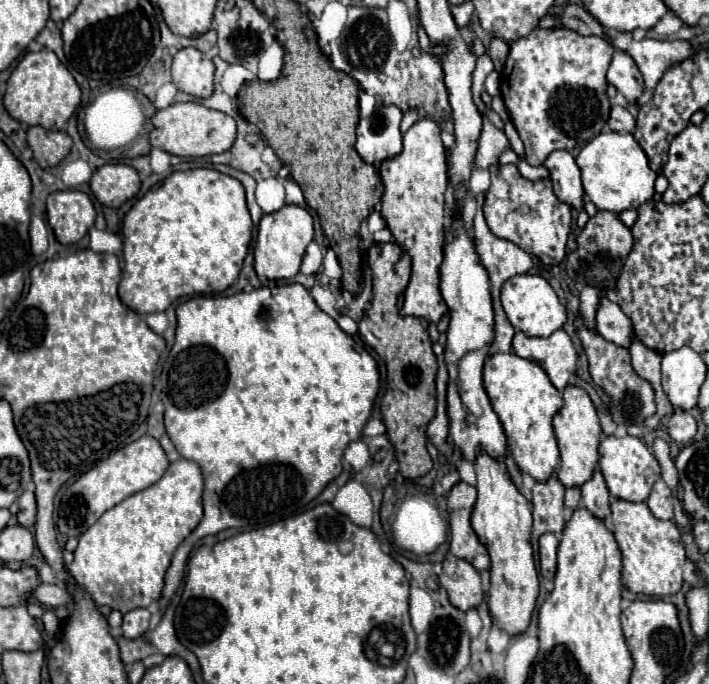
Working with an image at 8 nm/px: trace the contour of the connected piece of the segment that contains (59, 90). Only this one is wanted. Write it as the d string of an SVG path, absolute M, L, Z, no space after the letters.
M41 49L37 53L25 53L17 63L7 81L3 103L9 115L19 123L41 125L45 129L59 131L65 127L65 123L81 103L81 89L67 67L57 59L57 55L53 51Z

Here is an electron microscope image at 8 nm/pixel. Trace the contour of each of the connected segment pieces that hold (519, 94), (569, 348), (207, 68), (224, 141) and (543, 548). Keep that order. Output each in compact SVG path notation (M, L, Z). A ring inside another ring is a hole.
M537 27L527 37L517 39L515 45L511 43L509 59L513 59L513 69L501 93L511 121L525 143L529 165L543 165L553 151L573 151L603 131L611 113L605 79L611 55L613 45L605 37L585 37L571 29L545 31Z
M557 329L545 339L527 337L525 333L517 331L513 337L513 349L519 357L539 363L559 391L567 387L569 377L577 369L577 351L563 329Z
M193 47L177 51L171 65L171 77L177 89L197 99L209 97L213 93L213 71L213 61Z
M173 103L167 109L157 111L151 117L151 123L153 123L153 131L149 133L151 145L179 157L203 157L223 153L233 145L237 135L235 121L231 115L207 109L199 103Z
M545 533L539 539L539 567L541 575L549 581L553 581L555 571L557 571L557 547L559 539L553 533Z

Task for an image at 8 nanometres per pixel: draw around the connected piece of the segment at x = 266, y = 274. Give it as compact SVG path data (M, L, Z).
M285 205L275 213L263 215L255 241L254 269L264 285L267 280L291 279L301 267L305 247L313 241L313 217L299 205Z

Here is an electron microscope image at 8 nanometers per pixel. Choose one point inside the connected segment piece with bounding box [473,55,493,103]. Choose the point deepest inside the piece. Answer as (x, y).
(484, 66)

